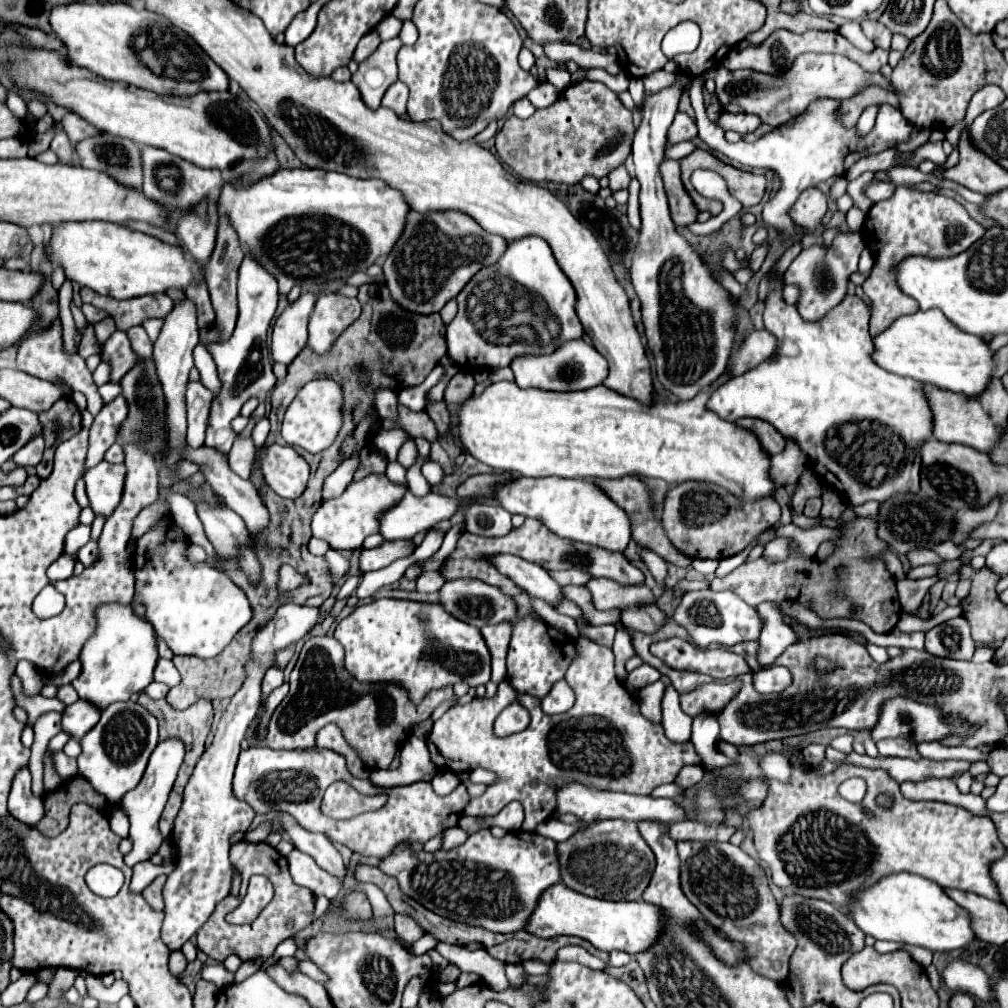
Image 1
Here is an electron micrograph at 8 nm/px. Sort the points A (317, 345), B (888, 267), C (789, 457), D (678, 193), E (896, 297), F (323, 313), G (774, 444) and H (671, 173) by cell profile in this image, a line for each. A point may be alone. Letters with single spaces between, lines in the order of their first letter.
A F
B E
C
D H
G

